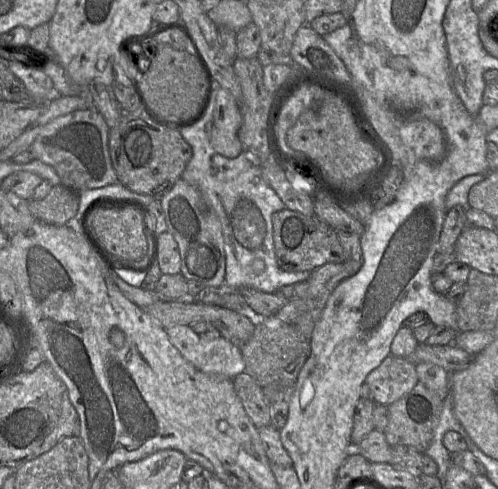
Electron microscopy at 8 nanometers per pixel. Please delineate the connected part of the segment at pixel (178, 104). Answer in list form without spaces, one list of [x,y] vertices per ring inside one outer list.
[[[156,42],[156,46],[158,48],[132,45],[129,52],[133,55],[127,61],[127,73],[140,90],[147,107],[157,117],[169,121],[187,120],[202,106],[207,87],[205,72],[189,49],[178,50],[161,42]]]

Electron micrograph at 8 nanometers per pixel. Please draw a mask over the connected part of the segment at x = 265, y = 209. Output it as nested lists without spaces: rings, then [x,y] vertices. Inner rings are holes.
[[[204,117],[194,125],[179,129],[184,140],[192,148],[192,157],[187,163],[181,178],[196,187],[211,205],[217,215],[223,234],[225,250],[225,286],[228,289],[250,287],[263,292],[273,293],[282,286],[306,281],[311,271],[285,271],[277,263],[274,240],[272,214],[285,209],[286,206],[274,189],[263,178],[261,161],[250,151],[242,151],[235,158],[226,158],[217,153],[211,146],[206,133]]]

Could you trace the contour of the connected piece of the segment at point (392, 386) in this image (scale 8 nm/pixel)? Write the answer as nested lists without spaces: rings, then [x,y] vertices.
[[[389,355],[364,383],[372,390],[376,404],[388,406],[411,392],[418,382],[416,365],[406,358]]]

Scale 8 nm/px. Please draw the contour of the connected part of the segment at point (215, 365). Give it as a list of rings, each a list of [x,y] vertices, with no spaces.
[[[190,325],[166,328],[172,345],[198,370],[235,378],[246,369],[240,347],[223,337],[203,340]]]

